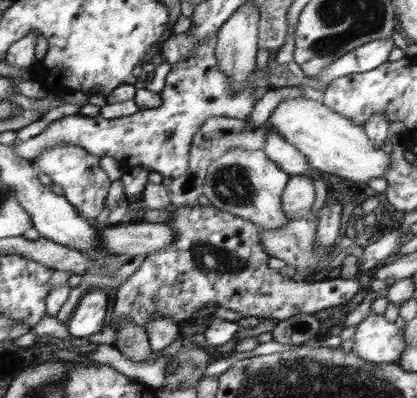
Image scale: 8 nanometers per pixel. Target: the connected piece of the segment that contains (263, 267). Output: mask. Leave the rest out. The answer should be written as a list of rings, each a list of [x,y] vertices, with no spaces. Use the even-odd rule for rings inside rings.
[[[196,203],[196,205],[176,207],[170,204],[163,209],[170,212],[170,220],[165,223],[168,227],[171,226],[175,234],[173,244],[148,254],[140,264],[140,268],[126,282],[120,284],[114,296],[113,320],[117,320],[115,316],[127,316],[131,322],[144,327],[146,334],[148,334],[146,322],[154,314],[169,316],[180,325],[184,323],[191,325],[195,314],[198,314],[204,306],[219,304],[219,307],[242,313],[247,320],[254,318],[256,321],[265,319],[280,321],[296,314],[314,315],[330,307],[346,305],[357,293],[360,293],[360,288],[364,287],[360,279],[351,275],[342,275],[320,282],[296,281],[282,276],[271,265],[270,256],[259,242],[261,233],[258,226],[212,205],[202,206]]]

